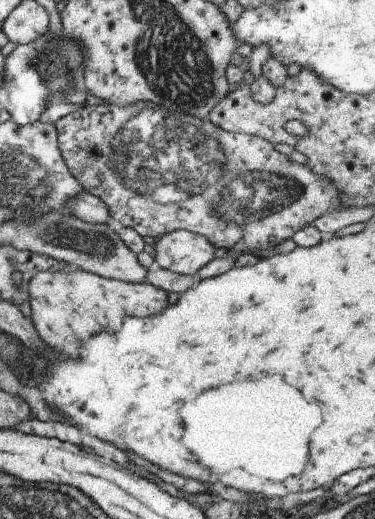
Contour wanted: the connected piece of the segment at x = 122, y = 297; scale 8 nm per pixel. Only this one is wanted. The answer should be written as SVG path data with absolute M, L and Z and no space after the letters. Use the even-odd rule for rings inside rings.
M69 269L63 272L37 272L25 287L29 294L31 324L43 343L57 354L75 354L87 332L117 332L123 316L151 316L167 304L164 290L147 283L128 283L96 274Z

